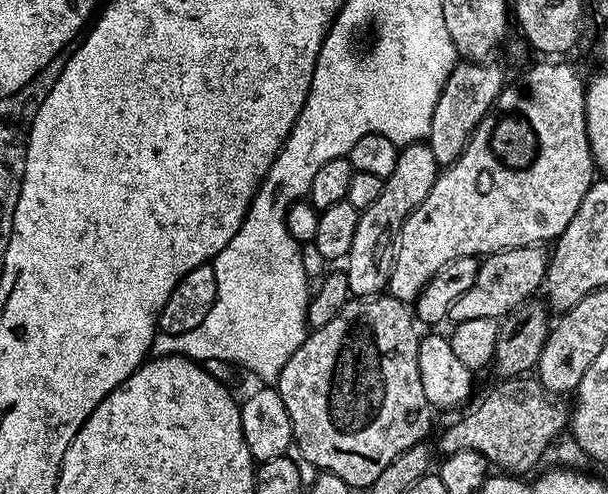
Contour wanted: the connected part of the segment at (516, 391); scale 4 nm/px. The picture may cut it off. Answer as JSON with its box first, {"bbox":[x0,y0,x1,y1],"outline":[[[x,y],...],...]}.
{"bbox":[443,376,569,476],"outline":[[[516,376],[500,381],[500,386],[495,386],[460,422],[455,422],[447,430],[443,438],[444,455],[452,454],[458,450],[476,450],[485,456],[492,467],[500,466],[500,471],[511,476],[527,476],[535,465],[541,462],[544,452],[568,429],[569,410],[563,407],[562,401],[556,400],[543,389],[534,377]]]}

